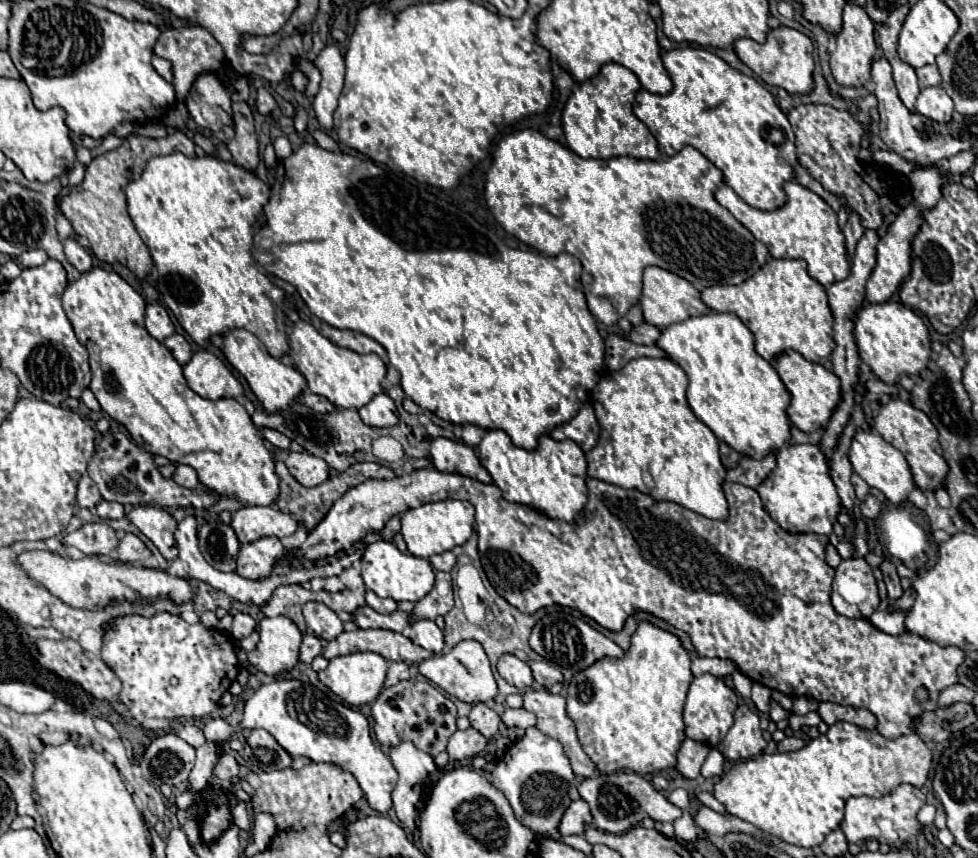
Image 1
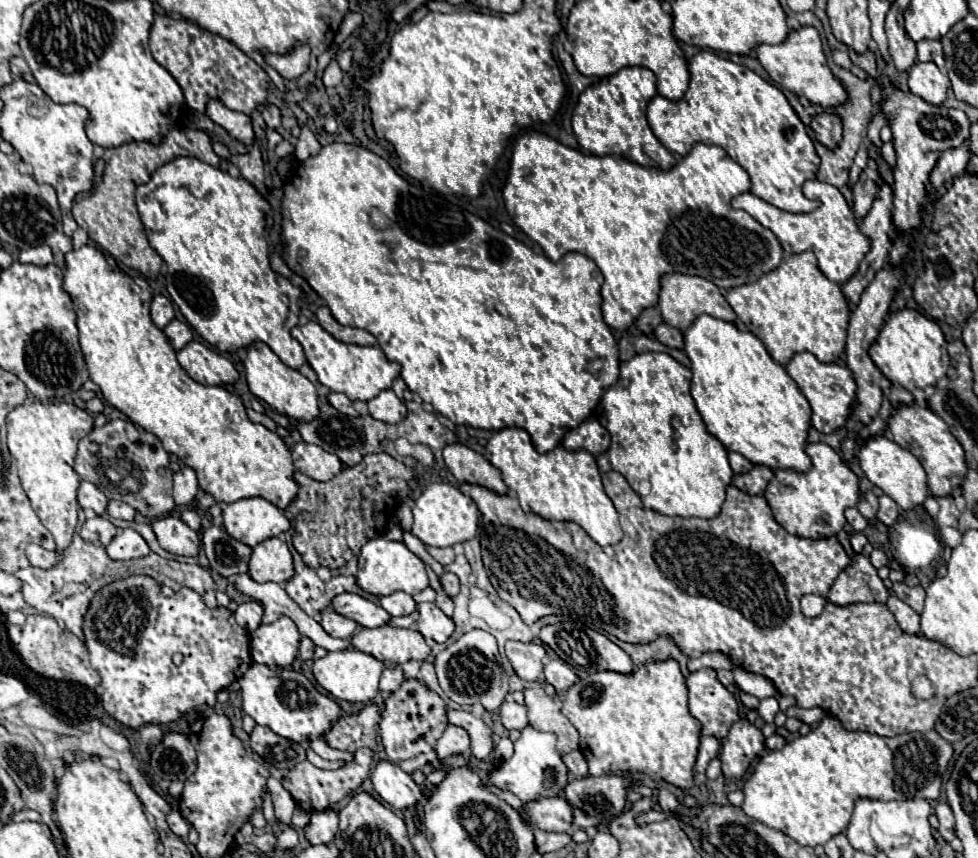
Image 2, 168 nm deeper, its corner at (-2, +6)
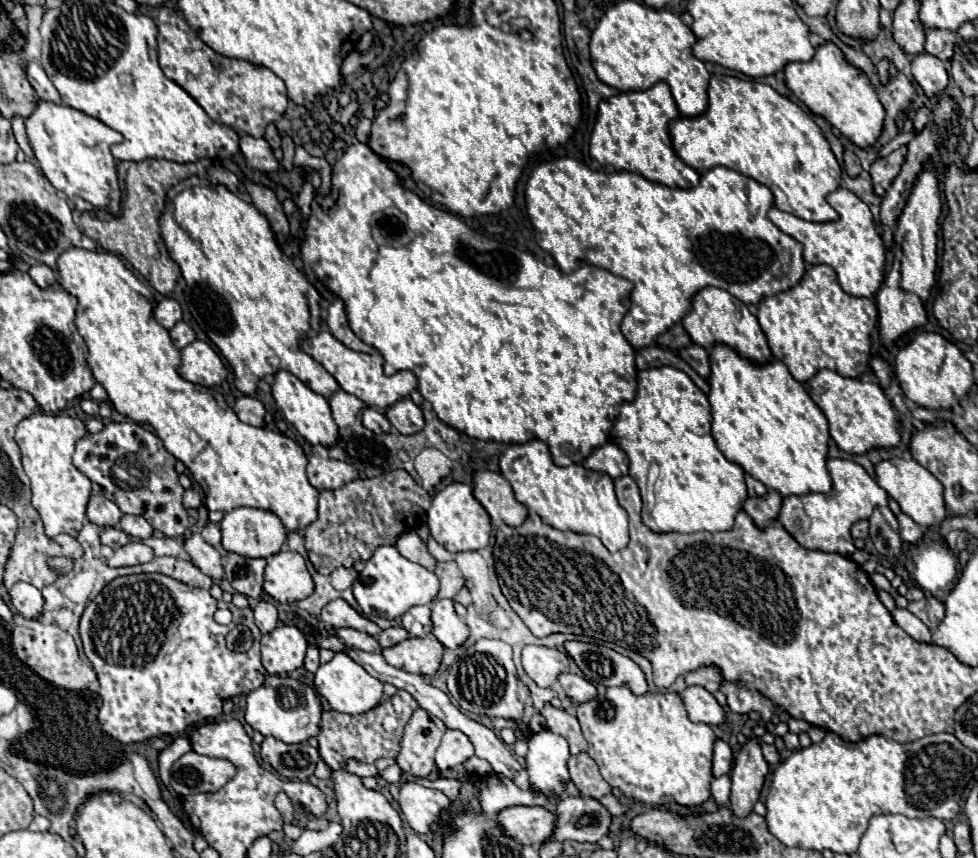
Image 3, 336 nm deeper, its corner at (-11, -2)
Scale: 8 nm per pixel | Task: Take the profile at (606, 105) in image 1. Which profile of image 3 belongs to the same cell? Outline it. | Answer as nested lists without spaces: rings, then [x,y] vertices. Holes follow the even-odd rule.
[[[656,82],[648,90],[620,92],[604,98],[598,106],[598,118],[590,136],[590,156],[602,166],[610,164],[616,170],[636,172],[646,180],[660,182],[664,186],[692,188],[698,184],[700,174],[674,154],[668,134],[668,122],[676,116],[680,116],[680,112],[666,82]]]

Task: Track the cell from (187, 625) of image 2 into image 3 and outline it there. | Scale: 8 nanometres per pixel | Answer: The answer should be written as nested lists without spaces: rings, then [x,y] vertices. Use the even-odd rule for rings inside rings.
[[[136,574],[112,580],[112,584],[108,584],[84,610],[80,618],[80,636],[84,642],[84,652],[100,682],[102,708],[98,720],[112,738],[124,744],[142,742],[156,736],[178,736],[190,724],[216,718],[222,714],[222,702],[226,698],[256,690],[266,676],[260,662],[260,632],[254,624],[252,608],[240,610],[234,604],[222,604],[214,600],[208,590],[192,588],[164,574]],[[168,594],[174,600],[176,612],[168,612]],[[218,608],[228,608],[234,614],[230,626],[220,626],[214,620],[214,612]],[[236,624],[244,624],[254,632],[254,648],[244,654],[226,648],[226,632],[230,632]],[[152,636],[166,636],[154,660]]]

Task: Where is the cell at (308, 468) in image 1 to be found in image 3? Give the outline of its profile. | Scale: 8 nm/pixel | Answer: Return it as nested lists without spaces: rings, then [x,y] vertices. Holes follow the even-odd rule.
[[[312,454],[308,458],[308,482],[318,490],[336,490],[344,486],[346,482],[358,478],[358,470],[346,462],[320,458],[318,454]]]

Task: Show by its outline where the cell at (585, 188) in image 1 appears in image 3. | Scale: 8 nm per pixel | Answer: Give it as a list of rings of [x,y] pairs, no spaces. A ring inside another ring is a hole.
[[[556,158],[556,160],[548,160],[548,162],[542,162],[540,166],[536,166],[528,178],[528,184],[526,184],[526,210],[528,210],[528,216],[530,216],[530,222],[534,226],[534,236],[536,236],[536,242],[542,250],[550,252],[558,264],[558,268],[562,272],[572,272],[578,264],[594,264],[598,268],[604,268],[620,278],[626,278],[628,282],[634,284],[632,288],[632,308],[626,312],[624,320],[622,320],[622,334],[626,336],[626,340],[634,346],[634,348],[644,348],[648,344],[652,344],[656,340],[658,334],[666,332],[672,324],[680,322],[682,316],[688,314],[688,302],[692,300],[692,296],[706,288],[706,286],[716,286],[716,288],[722,288],[726,292],[730,292],[732,296],[736,296],[738,300],[742,300],[744,304],[752,304],[752,282],[754,284],[766,284],[766,286],[774,286],[778,284],[780,290],[784,290],[786,286],[796,286],[796,282],[802,278],[804,274],[804,260],[802,260],[802,246],[790,238],[788,234],[780,232],[770,220],[768,220],[768,208],[772,206],[772,192],[758,184],[756,180],[736,172],[736,170],[730,170],[726,166],[716,166],[716,168],[710,168],[708,172],[700,174],[700,184],[694,186],[694,188],[688,188],[688,190],[682,190],[682,188],[670,188],[670,186],[662,186],[662,184],[656,184],[656,182],[650,182],[646,180],[644,176],[636,174],[636,172],[612,172],[612,174],[606,174],[606,172],[596,172],[596,170],[590,170],[586,164],[574,160],[574,158]]]

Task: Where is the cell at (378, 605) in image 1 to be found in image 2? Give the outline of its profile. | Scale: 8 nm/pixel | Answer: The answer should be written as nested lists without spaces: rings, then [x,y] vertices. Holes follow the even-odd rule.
[[[393,592],[389,596],[383,596],[381,606],[389,612],[389,616],[409,616],[417,610],[413,596],[405,592]]]

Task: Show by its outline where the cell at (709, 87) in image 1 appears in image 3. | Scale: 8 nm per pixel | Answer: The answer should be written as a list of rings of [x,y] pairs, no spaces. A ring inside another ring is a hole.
[[[726,76],[712,78],[708,86],[708,108],[700,116],[694,118],[680,116],[672,120],[668,130],[676,156],[682,158],[696,172],[704,172],[714,166],[728,166],[770,188],[770,192],[774,194],[774,206],[778,210],[794,214],[808,222],[836,220],[836,210],[826,202],[826,194],[834,192],[840,186],[842,170],[816,122],[806,112],[802,112],[800,106],[780,96],[768,84],[732,76],[730,82]]]

